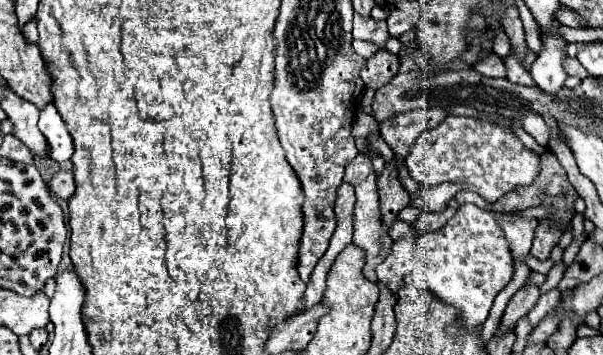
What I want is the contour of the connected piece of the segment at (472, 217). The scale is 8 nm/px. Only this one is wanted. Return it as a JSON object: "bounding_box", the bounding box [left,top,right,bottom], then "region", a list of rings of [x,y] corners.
{"bounding_box":[423,205,513,331],"region":[[[461,205],[453,219],[435,233],[423,237],[423,263],[429,289],[445,303],[461,311],[459,323],[463,329],[473,331],[489,317],[495,295],[513,277],[513,257],[503,231],[489,211],[477,205]]]}

